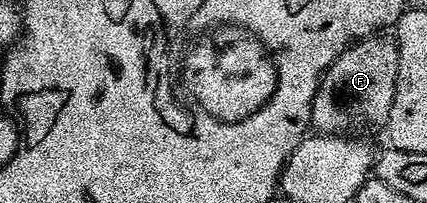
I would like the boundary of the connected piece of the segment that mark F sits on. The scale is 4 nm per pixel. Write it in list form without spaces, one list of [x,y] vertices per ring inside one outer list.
[[[374,34],[368,40],[358,40],[325,71],[313,103],[312,127],[318,133],[349,138],[354,134],[365,134],[361,132],[368,128],[384,129],[388,125],[399,82],[399,50],[392,39],[384,40],[385,38],[384,35]]]

